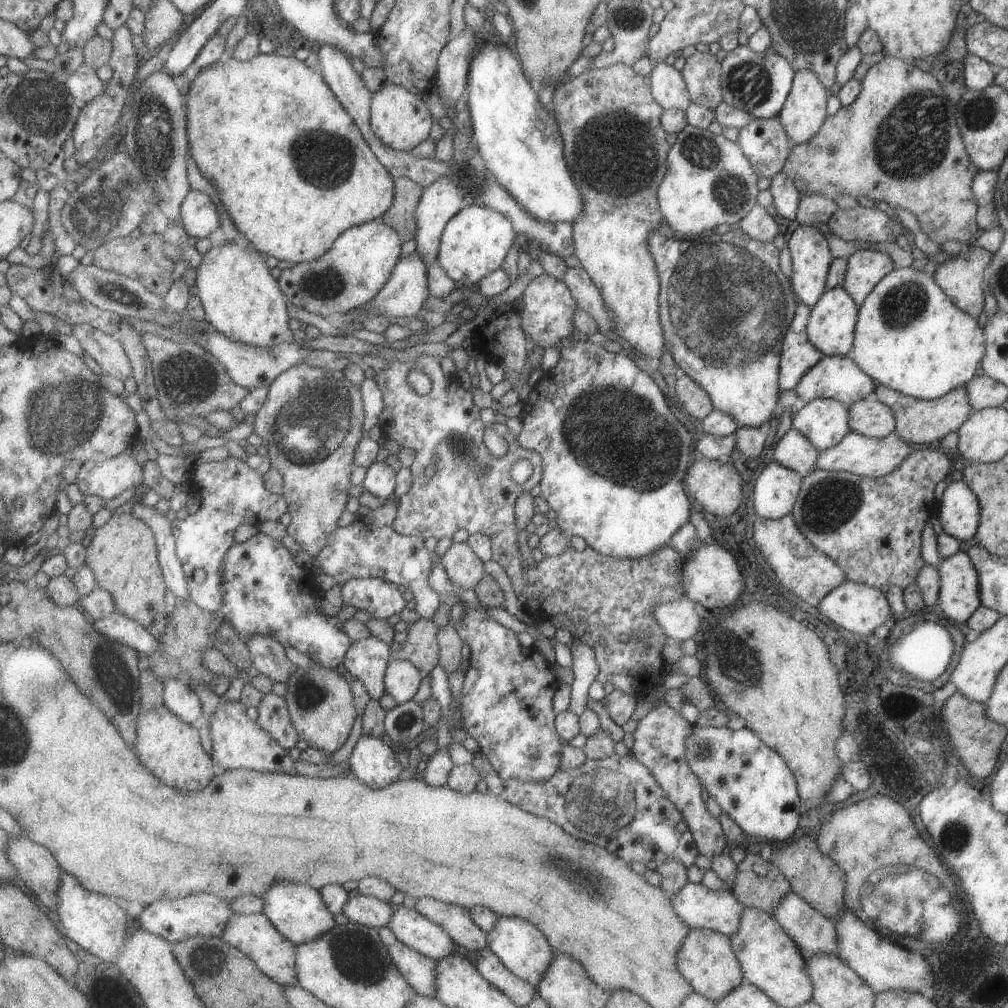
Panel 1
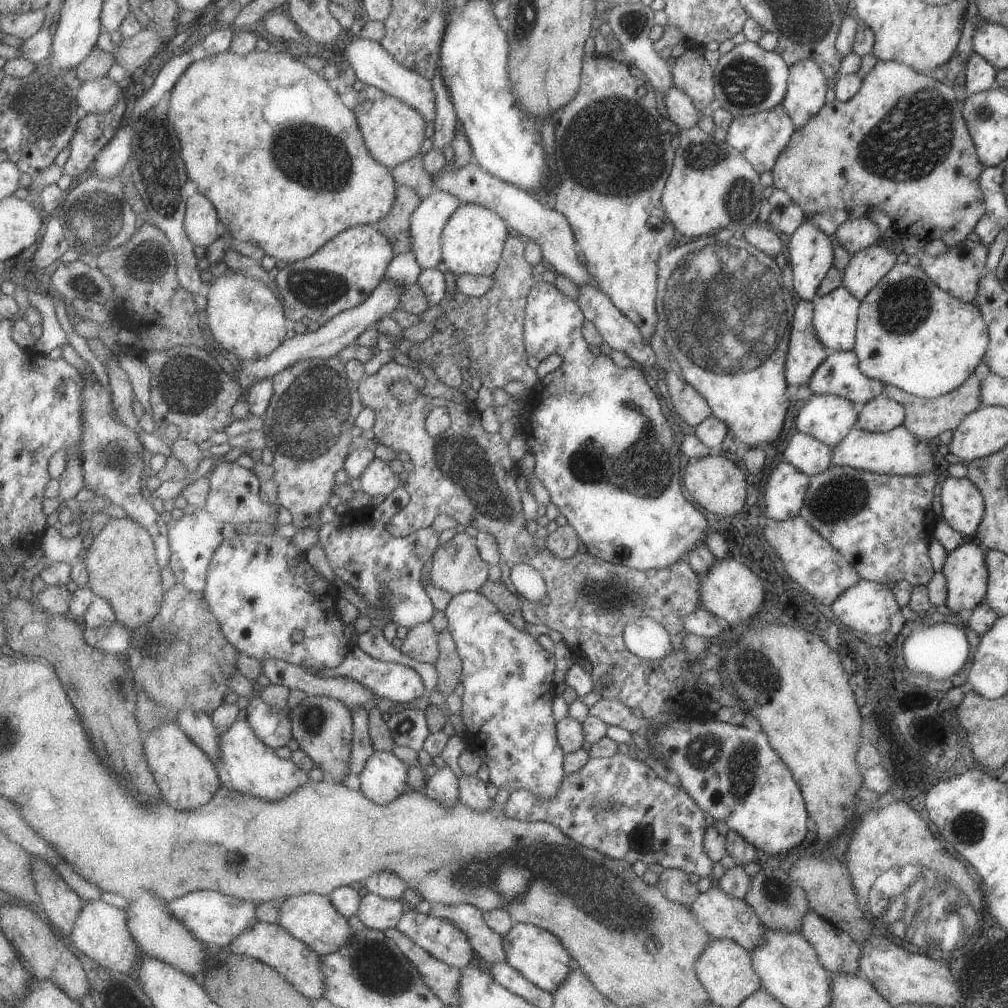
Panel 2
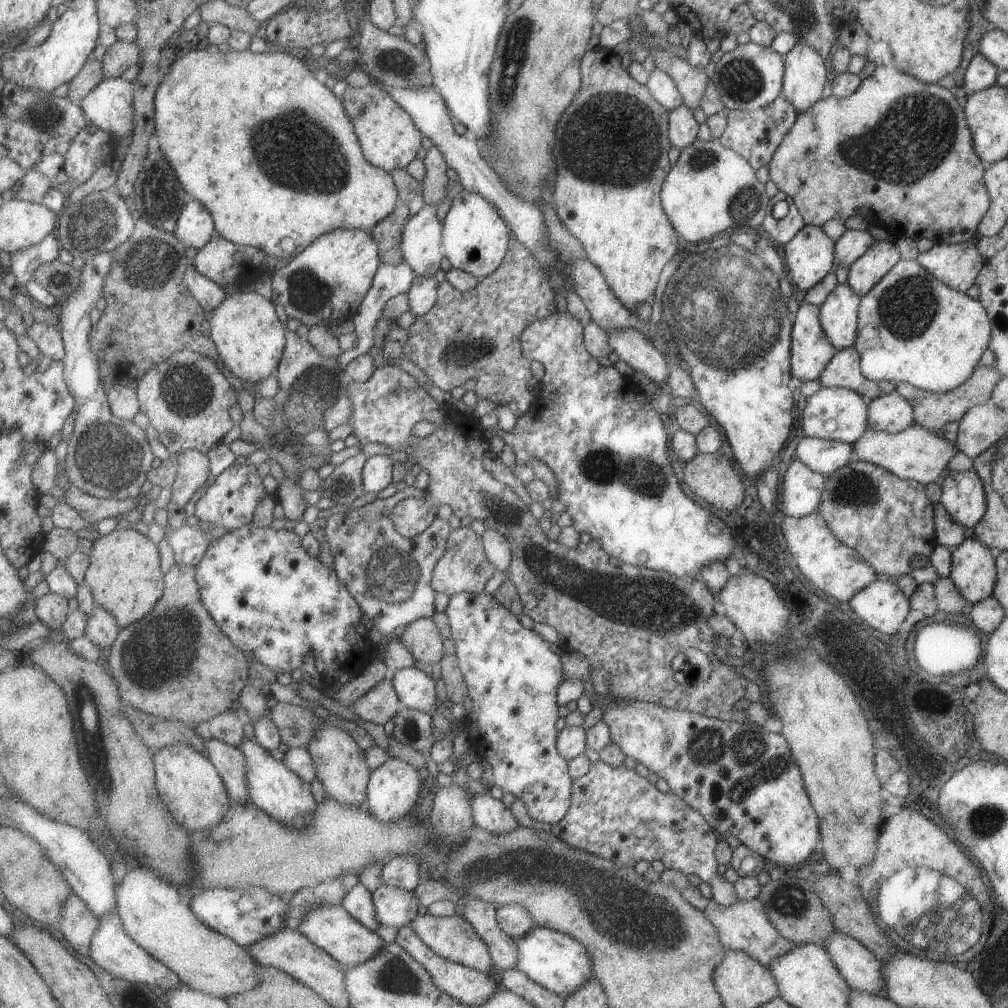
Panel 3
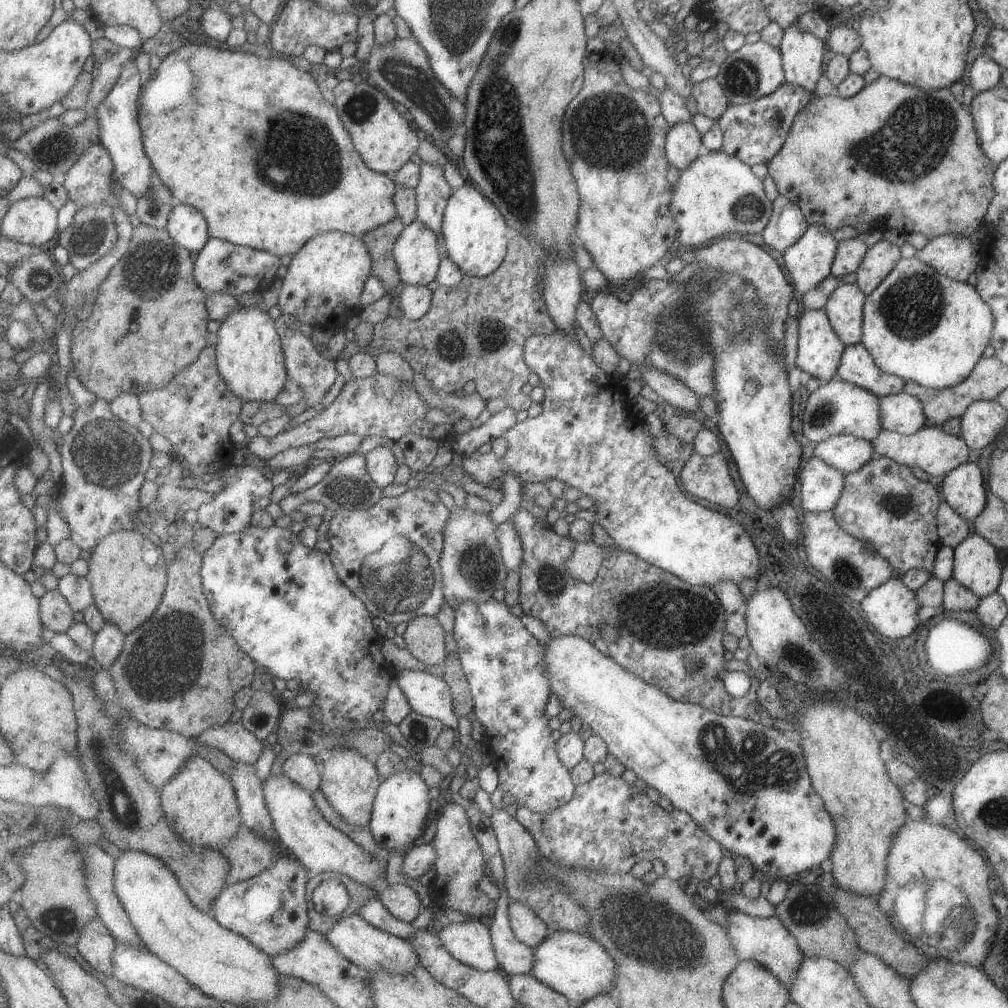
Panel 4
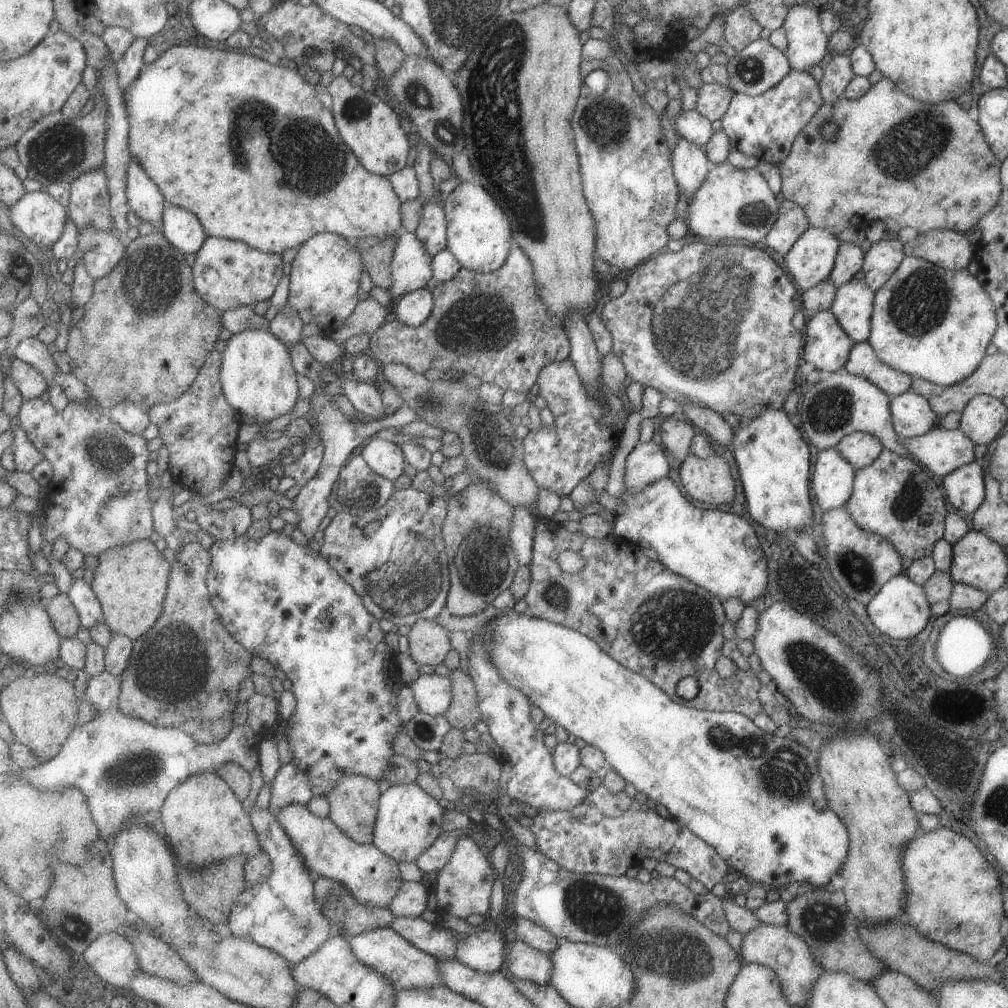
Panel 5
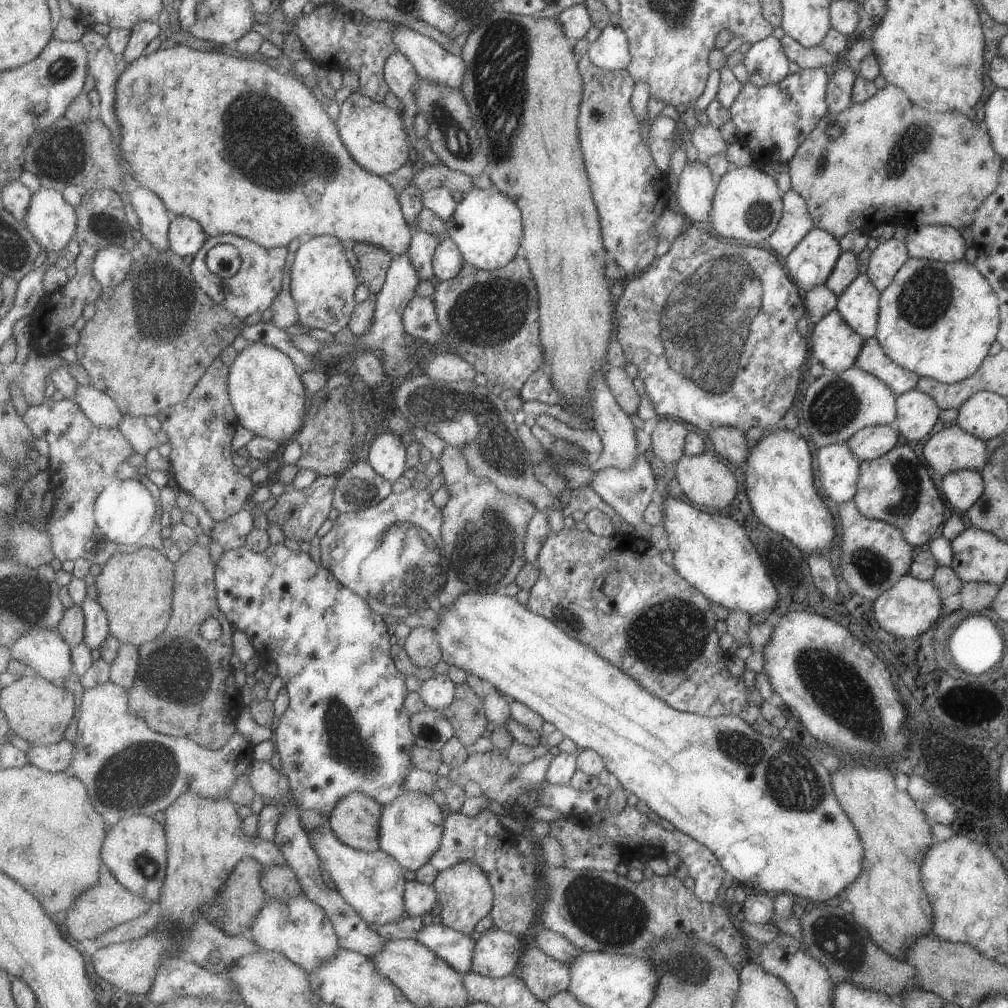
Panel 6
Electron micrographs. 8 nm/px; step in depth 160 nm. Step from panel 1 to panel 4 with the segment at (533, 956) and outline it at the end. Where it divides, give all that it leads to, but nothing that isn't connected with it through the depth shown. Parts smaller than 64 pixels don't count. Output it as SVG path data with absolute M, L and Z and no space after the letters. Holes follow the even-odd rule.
M554 931L535 948L536 963L532 974L552 989L567 995L576 1006L598 994L612 994L617 967L610 954L593 938L571 931Z

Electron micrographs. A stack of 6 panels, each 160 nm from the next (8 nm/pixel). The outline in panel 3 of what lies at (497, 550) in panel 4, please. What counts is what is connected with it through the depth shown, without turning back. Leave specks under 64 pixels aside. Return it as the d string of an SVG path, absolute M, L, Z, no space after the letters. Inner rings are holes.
M460 525L451 531L447 552L434 570L432 585L437 592L443 592L449 597L462 592L479 594L484 592L497 571L495 563L487 556L483 534L477 534L471 525Z

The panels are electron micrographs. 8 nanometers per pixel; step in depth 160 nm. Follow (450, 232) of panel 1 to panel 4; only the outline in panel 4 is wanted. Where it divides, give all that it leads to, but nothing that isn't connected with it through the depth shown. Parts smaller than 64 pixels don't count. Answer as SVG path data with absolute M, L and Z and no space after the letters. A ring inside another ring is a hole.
M466 183L451 195L444 216L442 234L449 256L465 273L475 277L486 277L503 264L513 237L512 230L499 207L479 188Z

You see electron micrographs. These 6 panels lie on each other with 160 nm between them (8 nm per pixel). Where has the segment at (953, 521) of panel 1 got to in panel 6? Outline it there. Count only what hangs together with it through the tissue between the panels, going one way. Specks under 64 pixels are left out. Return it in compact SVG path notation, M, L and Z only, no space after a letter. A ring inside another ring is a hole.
M961 469L945 473L941 479L945 500L959 512L967 510L983 492L983 479L976 470Z

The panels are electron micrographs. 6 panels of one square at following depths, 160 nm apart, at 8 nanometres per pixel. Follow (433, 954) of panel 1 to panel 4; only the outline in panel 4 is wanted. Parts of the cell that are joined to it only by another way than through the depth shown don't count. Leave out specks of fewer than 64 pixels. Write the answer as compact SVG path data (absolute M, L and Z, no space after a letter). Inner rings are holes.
M467 918L462 924L445 926L438 934L446 949L461 962L480 971L500 968L490 925L486 920Z

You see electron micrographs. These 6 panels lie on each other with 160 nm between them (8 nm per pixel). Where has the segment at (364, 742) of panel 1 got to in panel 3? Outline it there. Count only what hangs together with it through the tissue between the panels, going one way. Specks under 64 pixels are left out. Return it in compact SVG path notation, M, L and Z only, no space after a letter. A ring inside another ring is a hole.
M399 757L389 759L383 766L372 772L368 784L368 800L366 809L371 815L377 817L380 822L392 823L405 818L417 804L419 795L423 794L421 788L424 779L419 774L419 769L410 762L405 762Z

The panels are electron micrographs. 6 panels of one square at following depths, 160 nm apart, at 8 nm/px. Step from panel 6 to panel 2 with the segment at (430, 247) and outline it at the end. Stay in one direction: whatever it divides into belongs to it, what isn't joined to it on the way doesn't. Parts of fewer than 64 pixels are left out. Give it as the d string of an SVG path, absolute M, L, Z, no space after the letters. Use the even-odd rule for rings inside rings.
M440 67L436 78L432 81L432 85L437 93L438 115L435 122L435 131L431 139L433 148L445 150L456 137L455 128L457 128L457 122L459 122L460 118L452 101L451 93L440 73Z

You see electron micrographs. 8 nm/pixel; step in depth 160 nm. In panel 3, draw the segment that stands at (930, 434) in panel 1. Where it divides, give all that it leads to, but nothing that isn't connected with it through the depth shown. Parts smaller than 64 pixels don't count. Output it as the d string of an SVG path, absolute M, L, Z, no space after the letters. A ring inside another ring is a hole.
M993 364L987 366L977 365L965 382L947 392L933 393L924 391L904 382L896 383L895 392L912 406L915 424L922 426L924 429L940 433L943 425L948 422L955 421L958 423L959 419L971 406L989 403L992 388L1001 378L1002 376L997 372Z

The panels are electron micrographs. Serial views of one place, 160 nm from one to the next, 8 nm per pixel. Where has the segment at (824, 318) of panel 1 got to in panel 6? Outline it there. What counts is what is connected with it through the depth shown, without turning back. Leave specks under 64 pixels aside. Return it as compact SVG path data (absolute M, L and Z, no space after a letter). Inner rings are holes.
M864 273L845 288L837 297L835 309L860 337L873 337L876 333L878 321L878 291L869 277Z

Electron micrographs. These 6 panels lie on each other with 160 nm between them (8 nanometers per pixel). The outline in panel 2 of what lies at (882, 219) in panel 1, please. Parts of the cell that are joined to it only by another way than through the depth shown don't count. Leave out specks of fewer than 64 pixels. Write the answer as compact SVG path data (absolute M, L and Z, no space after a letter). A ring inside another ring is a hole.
M867 216L855 220L847 219L839 225L834 234L837 244L844 248L849 255L875 245L882 239L877 226L871 223Z

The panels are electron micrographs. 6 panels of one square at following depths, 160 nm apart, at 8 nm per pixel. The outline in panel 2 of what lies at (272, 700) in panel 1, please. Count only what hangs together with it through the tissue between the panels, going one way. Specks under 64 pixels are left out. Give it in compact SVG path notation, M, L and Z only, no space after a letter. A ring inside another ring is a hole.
M261 696L250 697L246 712L253 730L267 746L277 750L281 746L287 746L289 740L294 738L290 713L275 710Z

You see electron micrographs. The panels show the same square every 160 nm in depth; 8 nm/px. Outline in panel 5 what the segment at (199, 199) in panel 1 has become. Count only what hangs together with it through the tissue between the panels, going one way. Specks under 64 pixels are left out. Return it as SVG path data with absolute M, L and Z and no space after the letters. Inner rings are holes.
M171 204L164 210L163 233L174 247L185 254L197 254L208 237L203 223L196 214Z

